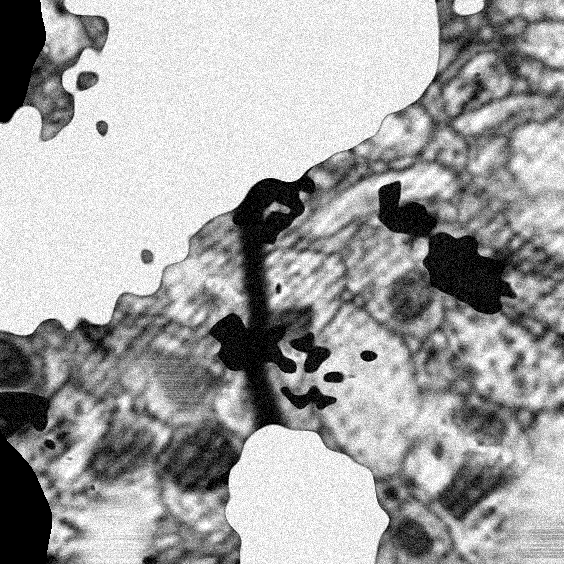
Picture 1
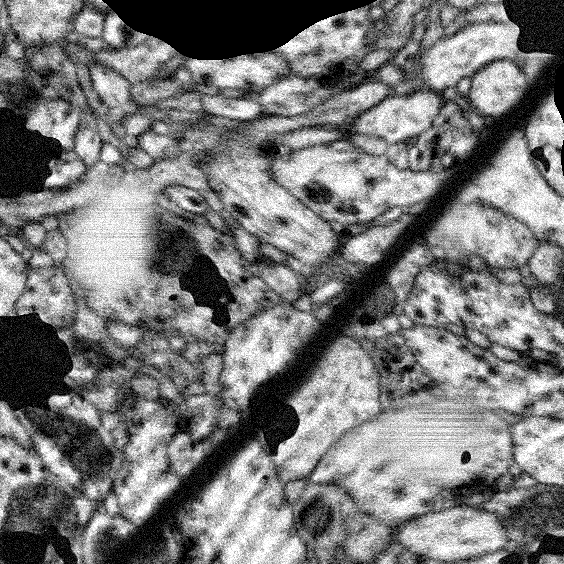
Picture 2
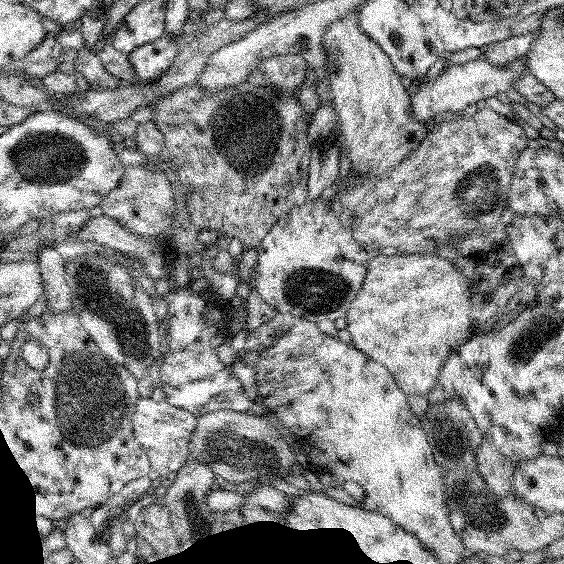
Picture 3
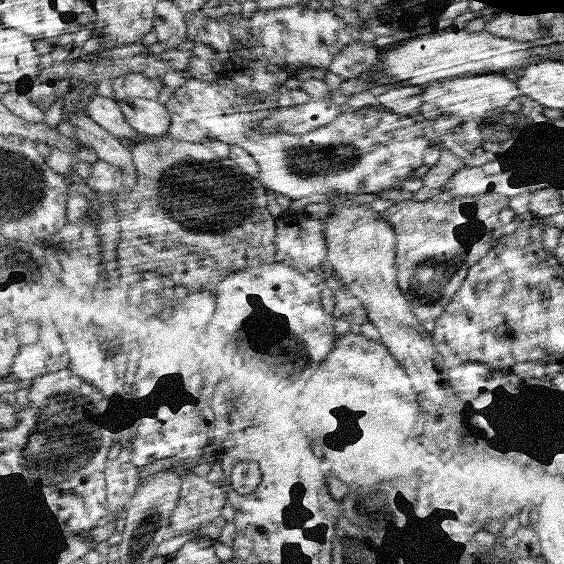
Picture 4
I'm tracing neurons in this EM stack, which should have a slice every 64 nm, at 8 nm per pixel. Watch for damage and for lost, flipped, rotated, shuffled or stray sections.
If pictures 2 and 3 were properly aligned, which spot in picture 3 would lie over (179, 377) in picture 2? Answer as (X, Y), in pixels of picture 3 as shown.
(228, 277)

